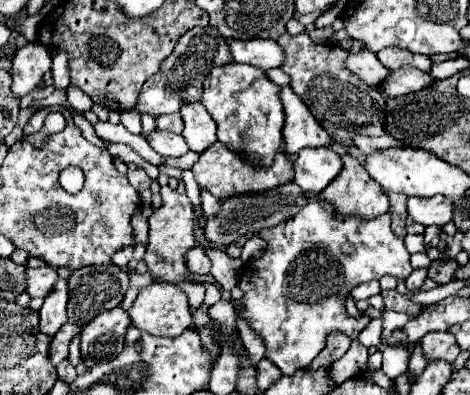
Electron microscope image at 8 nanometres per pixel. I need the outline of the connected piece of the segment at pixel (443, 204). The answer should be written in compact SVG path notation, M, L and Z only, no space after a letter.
M445 196L427 198L409 198L407 202L409 216L425 226L445 226L453 218L453 204Z

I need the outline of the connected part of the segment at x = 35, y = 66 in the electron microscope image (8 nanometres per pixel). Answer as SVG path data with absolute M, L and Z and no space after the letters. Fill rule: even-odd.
M31 42L23 48L19 48L13 58L13 68L11 68L13 94L17 98L23 98L31 90L35 90L47 70L51 70L51 52L45 46L41 48L41 44ZM17 66L19 66L19 78L15 78Z

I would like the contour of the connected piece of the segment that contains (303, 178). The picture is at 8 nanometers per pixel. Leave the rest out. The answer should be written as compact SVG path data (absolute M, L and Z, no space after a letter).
M305 148L299 152L295 164L295 182L311 196L321 194L327 184L343 170L341 156L327 148Z

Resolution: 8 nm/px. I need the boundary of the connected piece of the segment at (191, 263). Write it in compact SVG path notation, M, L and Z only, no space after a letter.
M193 246L193 248L191 248L187 254L185 254L185 266L189 268L189 272L205 276L205 274L209 274L211 262L209 262L209 258L205 256L203 248L199 248L199 246Z

